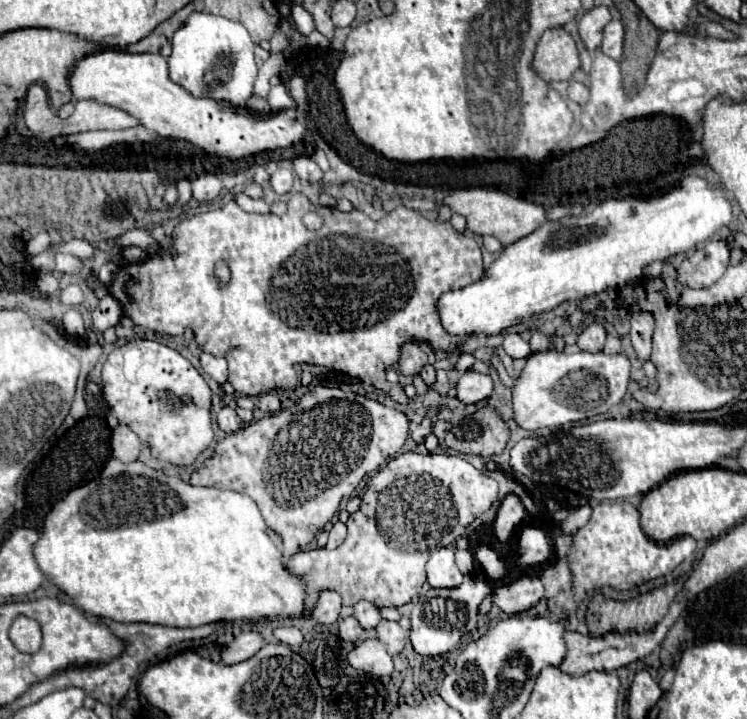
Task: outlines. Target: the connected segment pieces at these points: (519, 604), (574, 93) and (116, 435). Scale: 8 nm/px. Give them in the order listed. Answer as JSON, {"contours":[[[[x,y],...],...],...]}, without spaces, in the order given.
{"contours":[[[[521,577],[515,583],[501,585],[493,591],[493,603],[507,615],[525,613],[543,599],[543,583],[535,577]]],[[[571,81],[569,89],[567,89],[567,95],[569,95],[571,101],[575,101],[579,105],[585,105],[589,101],[589,87],[583,85],[581,81]]],[[[119,425],[113,431],[111,447],[113,447],[113,457],[117,457],[119,461],[125,461],[125,463],[137,461],[139,453],[141,453],[141,441],[127,425]]]]}

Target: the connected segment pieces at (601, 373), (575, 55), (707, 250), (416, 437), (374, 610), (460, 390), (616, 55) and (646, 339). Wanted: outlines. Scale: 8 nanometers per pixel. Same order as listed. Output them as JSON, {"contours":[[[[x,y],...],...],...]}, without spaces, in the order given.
{"contours":[[[[563,351],[533,353],[513,385],[513,417],[523,429],[565,427],[569,423],[583,421],[609,411],[613,405],[617,405],[623,399],[627,391],[627,383],[629,383],[629,359],[625,355],[605,355],[605,353],[587,353],[587,351],[579,351],[573,355],[567,355]]],[[[553,27],[543,33],[537,43],[533,67],[545,81],[565,81],[581,69],[581,59],[571,33],[563,27]]],[[[725,241],[707,243],[677,267],[679,281],[695,289],[713,285],[729,265],[729,251],[731,247]]],[[[425,419],[425,421],[423,421],[423,423],[421,423],[413,433],[411,433],[411,439],[413,439],[417,445],[421,445],[421,443],[425,441],[425,437],[427,437],[427,433],[429,433],[431,429],[433,429],[433,427],[431,427],[431,421]]],[[[359,601],[359,603],[355,603],[353,605],[353,615],[355,615],[355,619],[361,623],[361,627],[363,629],[367,629],[367,631],[373,631],[379,623],[381,623],[381,613],[379,613],[379,607],[375,607],[373,603],[369,603],[369,601]]],[[[465,371],[465,375],[457,383],[457,399],[465,405],[489,399],[491,393],[493,393],[493,381],[489,375]]],[[[619,19],[611,21],[605,27],[605,37],[601,43],[601,51],[613,59],[621,59],[621,49],[623,49],[623,39],[625,39],[625,27]]],[[[649,313],[631,315],[631,343],[641,363],[651,361],[651,335],[653,335],[653,317]]]]}

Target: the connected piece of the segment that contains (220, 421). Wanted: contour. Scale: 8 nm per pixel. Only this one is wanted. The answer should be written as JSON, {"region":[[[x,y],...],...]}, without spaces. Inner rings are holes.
{"region":[[[223,407],[223,409],[217,413],[217,425],[219,425],[225,433],[235,433],[235,431],[241,429],[241,419],[237,417],[235,409]]]}

